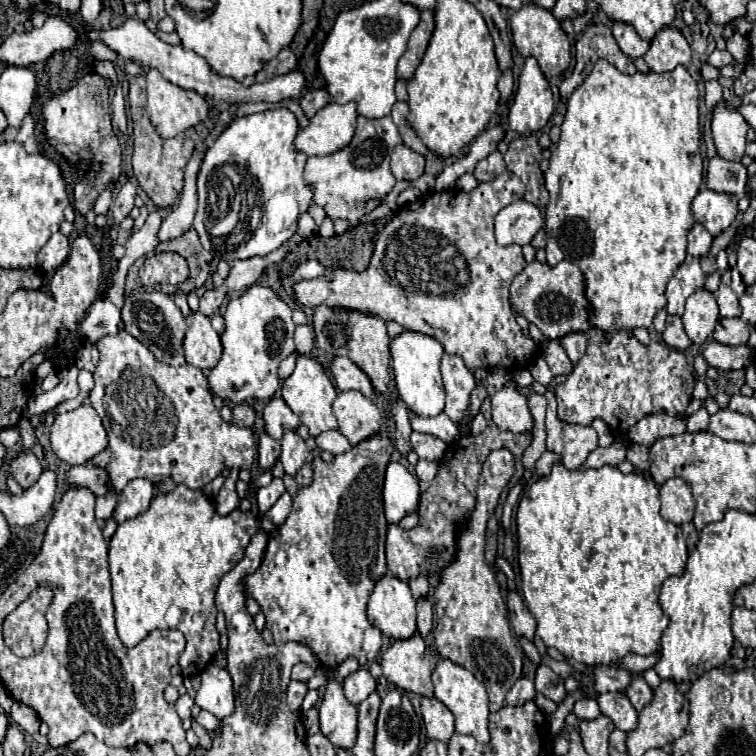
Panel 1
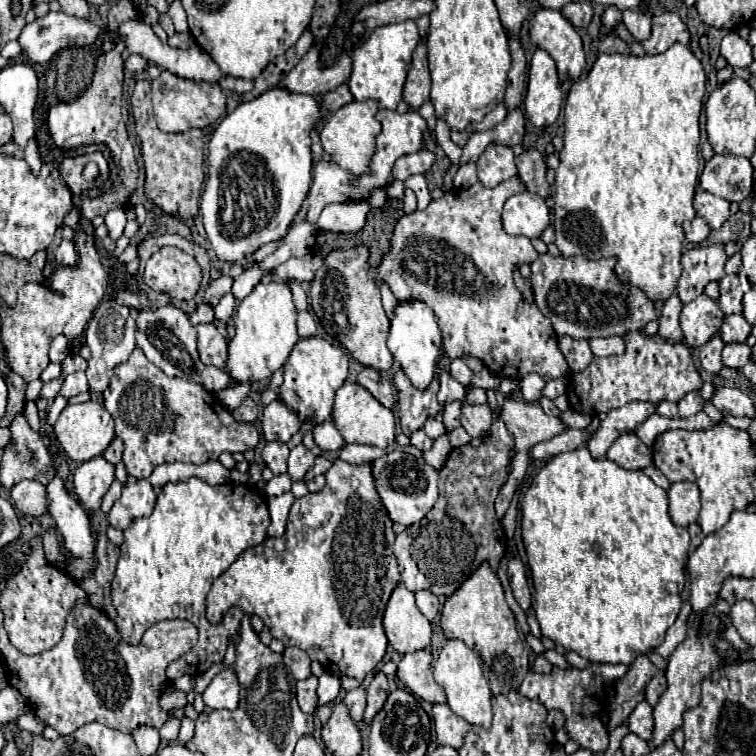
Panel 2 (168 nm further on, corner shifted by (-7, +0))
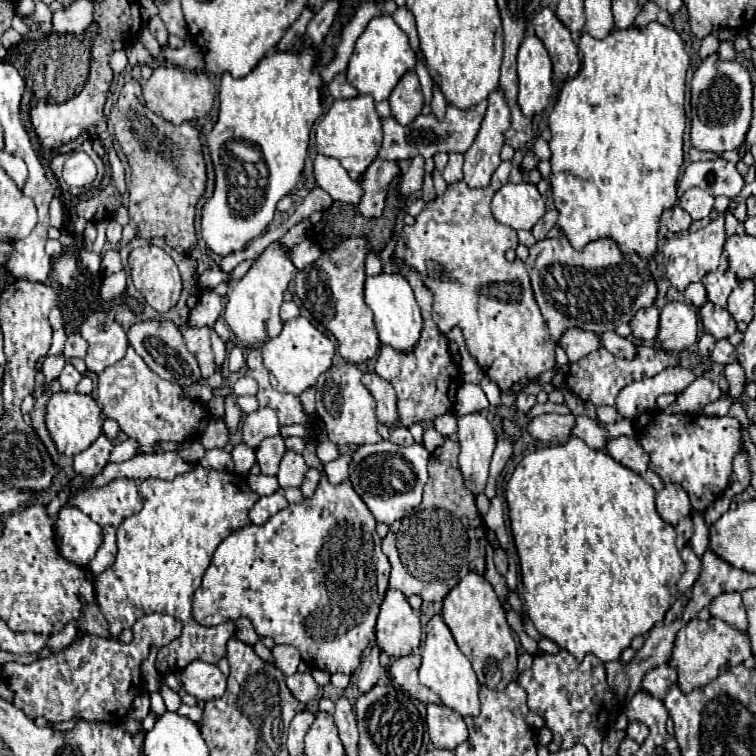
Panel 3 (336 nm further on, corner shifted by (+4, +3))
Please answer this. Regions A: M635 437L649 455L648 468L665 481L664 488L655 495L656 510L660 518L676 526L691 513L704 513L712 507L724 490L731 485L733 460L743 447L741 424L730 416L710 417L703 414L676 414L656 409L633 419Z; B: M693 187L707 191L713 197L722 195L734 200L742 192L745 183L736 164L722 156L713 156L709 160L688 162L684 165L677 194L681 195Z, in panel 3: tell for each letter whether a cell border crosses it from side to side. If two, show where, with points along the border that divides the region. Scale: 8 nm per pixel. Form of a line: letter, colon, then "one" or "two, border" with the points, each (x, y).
A: two, border (665, 483), (675, 482), (685, 490), (692, 511)
B: one

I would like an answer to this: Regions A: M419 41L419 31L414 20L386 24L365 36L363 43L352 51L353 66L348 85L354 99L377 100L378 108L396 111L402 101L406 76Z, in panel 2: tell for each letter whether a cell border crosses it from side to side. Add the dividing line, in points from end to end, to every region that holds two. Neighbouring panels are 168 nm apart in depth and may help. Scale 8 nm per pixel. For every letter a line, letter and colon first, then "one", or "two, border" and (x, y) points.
A: one

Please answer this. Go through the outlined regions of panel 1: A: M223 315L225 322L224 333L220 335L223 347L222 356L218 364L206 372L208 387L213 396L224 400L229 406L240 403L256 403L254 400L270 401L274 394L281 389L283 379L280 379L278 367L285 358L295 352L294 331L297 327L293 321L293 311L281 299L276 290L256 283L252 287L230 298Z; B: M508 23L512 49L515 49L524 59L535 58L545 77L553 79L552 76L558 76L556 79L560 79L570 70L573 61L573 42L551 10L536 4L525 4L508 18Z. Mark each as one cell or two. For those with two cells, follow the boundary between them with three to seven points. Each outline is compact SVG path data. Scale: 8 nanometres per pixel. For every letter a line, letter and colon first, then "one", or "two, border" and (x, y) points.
A: one
B: one

